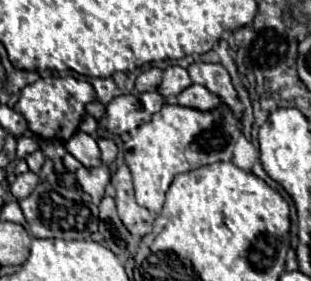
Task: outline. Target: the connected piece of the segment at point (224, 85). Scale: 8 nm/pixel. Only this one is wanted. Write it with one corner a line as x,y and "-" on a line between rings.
195,62
188,65
188,75
192,83
204,85
210,93
218,95
228,107
236,103
236,91
232,87
228,71
220,63

